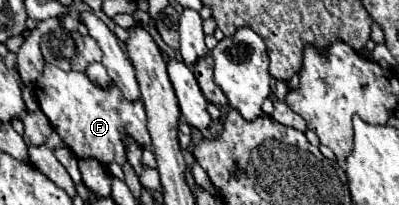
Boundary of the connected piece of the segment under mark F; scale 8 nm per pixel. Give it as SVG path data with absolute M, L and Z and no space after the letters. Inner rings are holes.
M45 64L41 80L35 84L35 94L51 126L77 158L97 158L101 164L117 162L123 166L127 162L123 144L125 136L133 138L133 134L141 134L135 138L141 148L151 144L141 100L129 102L115 84L105 90L93 84L85 72L63 72L53 64Z

